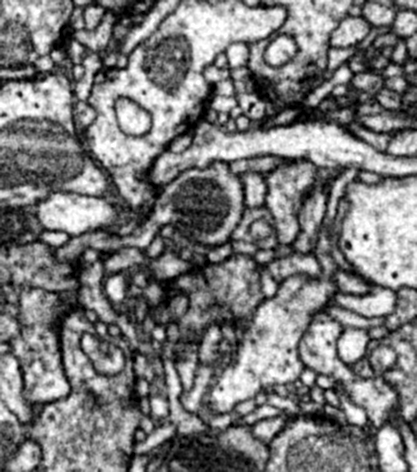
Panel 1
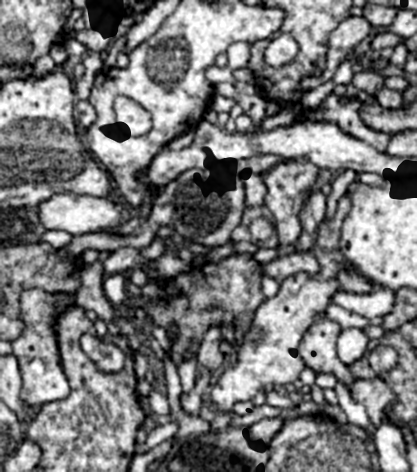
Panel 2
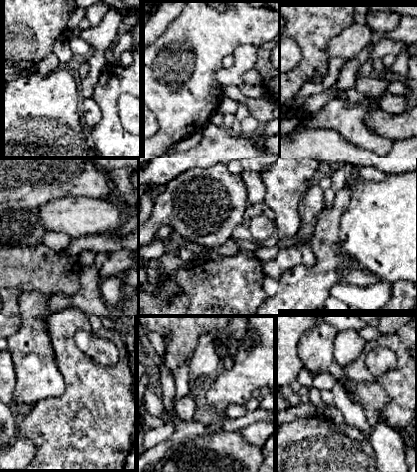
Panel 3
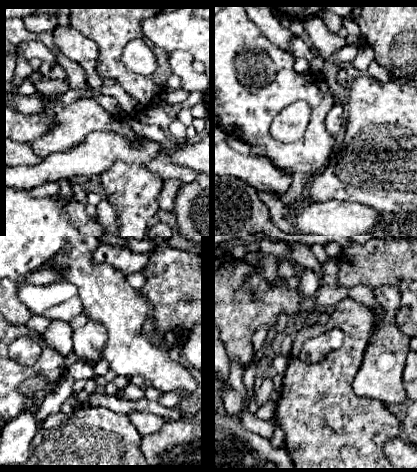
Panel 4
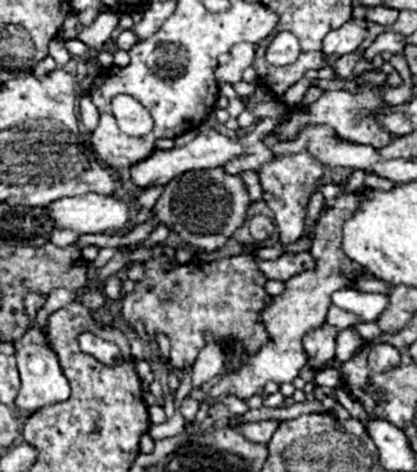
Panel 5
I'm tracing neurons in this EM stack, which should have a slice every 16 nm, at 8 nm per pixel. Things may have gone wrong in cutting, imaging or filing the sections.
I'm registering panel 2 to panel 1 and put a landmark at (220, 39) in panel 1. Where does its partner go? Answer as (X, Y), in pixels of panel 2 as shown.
(220, 39)

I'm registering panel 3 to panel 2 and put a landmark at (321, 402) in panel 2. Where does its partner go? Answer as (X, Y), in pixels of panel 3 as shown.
(318, 404)

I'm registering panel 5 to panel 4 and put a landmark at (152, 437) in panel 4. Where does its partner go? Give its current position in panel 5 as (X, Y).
(256, 445)

